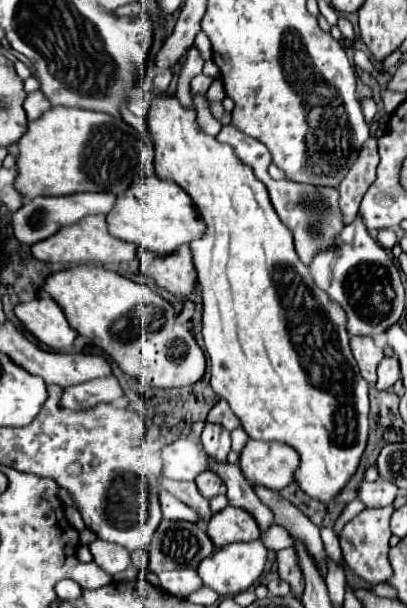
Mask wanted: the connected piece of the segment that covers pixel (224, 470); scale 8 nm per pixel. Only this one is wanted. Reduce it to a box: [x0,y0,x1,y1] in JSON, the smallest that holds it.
[210,459,274,533]

